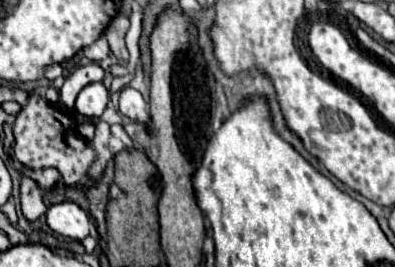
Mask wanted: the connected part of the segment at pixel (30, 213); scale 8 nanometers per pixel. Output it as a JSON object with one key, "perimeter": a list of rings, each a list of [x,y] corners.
{"perimeter":[[[21,178],[21,212],[29,222],[35,222],[47,212],[41,188],[29,178]]]}

